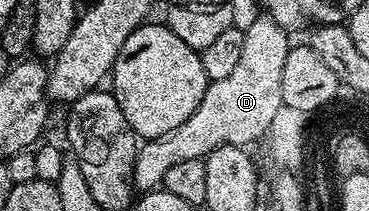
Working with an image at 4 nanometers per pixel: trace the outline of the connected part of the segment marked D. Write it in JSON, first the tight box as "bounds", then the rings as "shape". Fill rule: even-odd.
{"bounds":[134,16,290,192],"shape":[[[268,16],[256,18],[244,30],[244,43],[242,44],[242,56],[238,60],[231,76],[226,80],[209,82],[198,108],[186,120],[186,124],[178,124],[174,132],[166,132],[166,136],[149,138],[136,151],[136,163],[134,164],[134,182],[137,191],[147,192],[155,190],[161,185],[166,176],[166,171],[174,164],[182,160],[203,159],[214,148],[223,146],[251,147],[258,140],[261,131],[267,131],[274,121],[282,100],[282,67],[286,65],[286,56],[290,49],[289,31],[272,21]]]}

